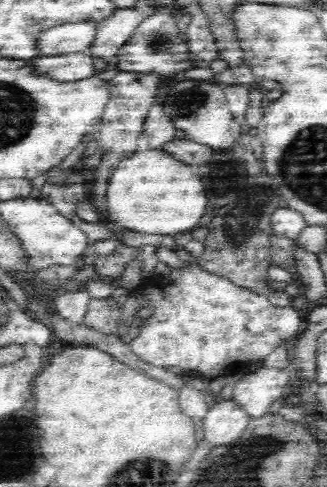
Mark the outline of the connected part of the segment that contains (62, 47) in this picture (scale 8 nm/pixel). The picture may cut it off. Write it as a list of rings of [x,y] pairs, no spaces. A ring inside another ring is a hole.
[[[79,21],[77,23],[66,23],[62,26],[50,27],[45,30],[38,39],[38,49],[45,56],[57,56],[70,53],[90,53],[90,47],[96,40],[99,22]]]

